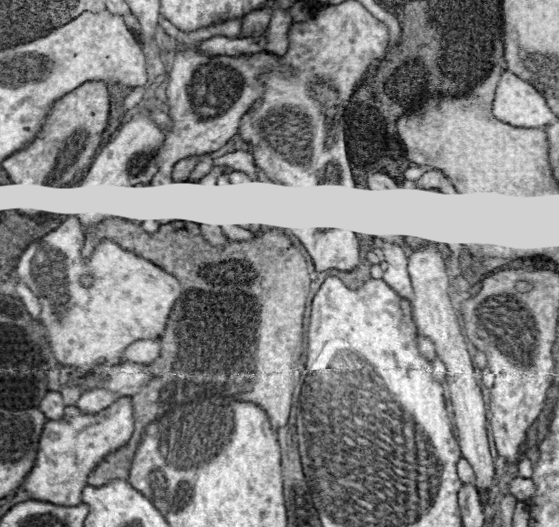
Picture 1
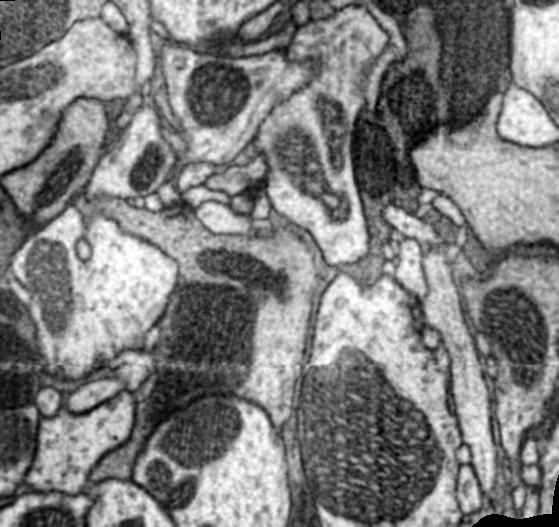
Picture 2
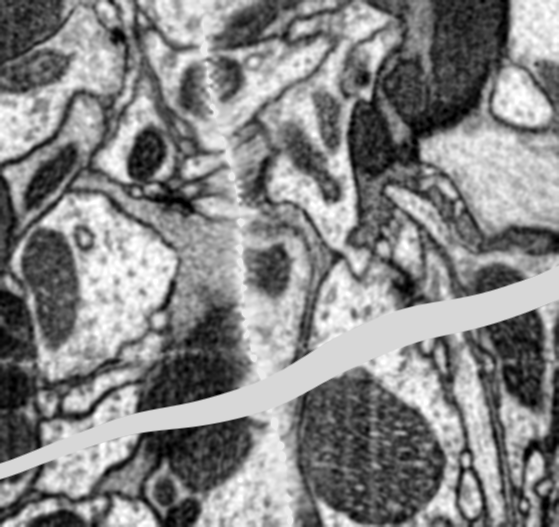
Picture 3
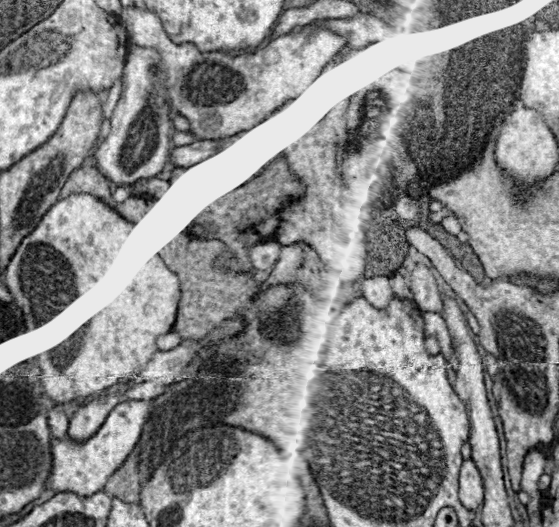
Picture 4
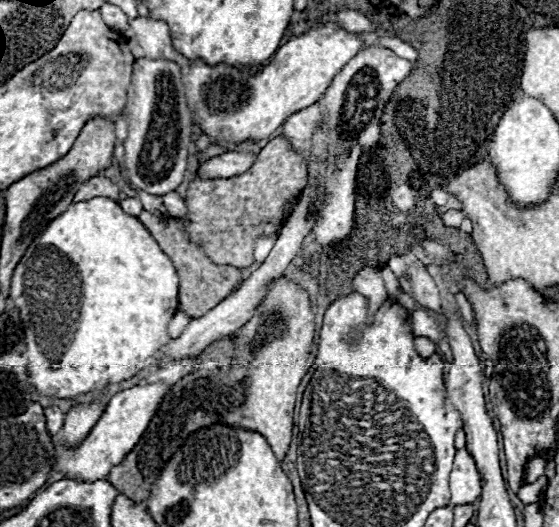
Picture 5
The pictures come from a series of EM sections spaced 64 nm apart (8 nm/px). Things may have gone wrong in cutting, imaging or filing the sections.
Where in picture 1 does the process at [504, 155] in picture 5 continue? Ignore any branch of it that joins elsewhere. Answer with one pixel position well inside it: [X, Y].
[518, 104]

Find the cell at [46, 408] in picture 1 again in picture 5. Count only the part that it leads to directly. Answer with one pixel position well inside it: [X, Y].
[55, 418]

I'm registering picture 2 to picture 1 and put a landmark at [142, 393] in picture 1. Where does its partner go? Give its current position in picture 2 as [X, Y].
[138, 384]

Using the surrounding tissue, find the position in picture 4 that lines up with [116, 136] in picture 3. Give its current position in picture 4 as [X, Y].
[108, 129]

